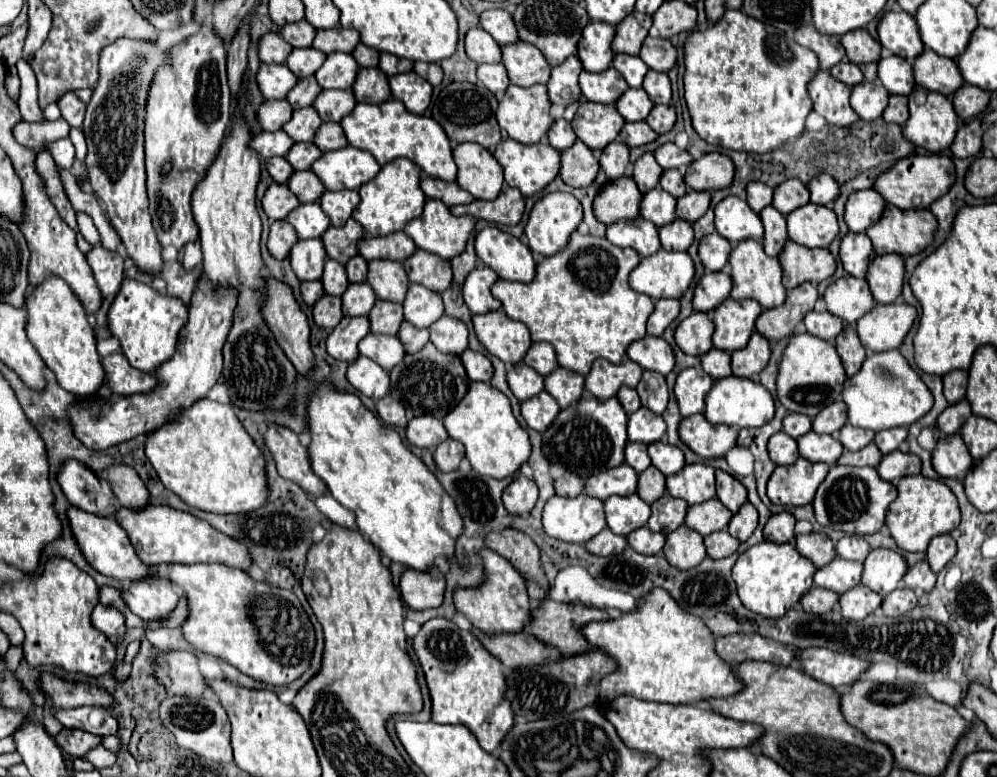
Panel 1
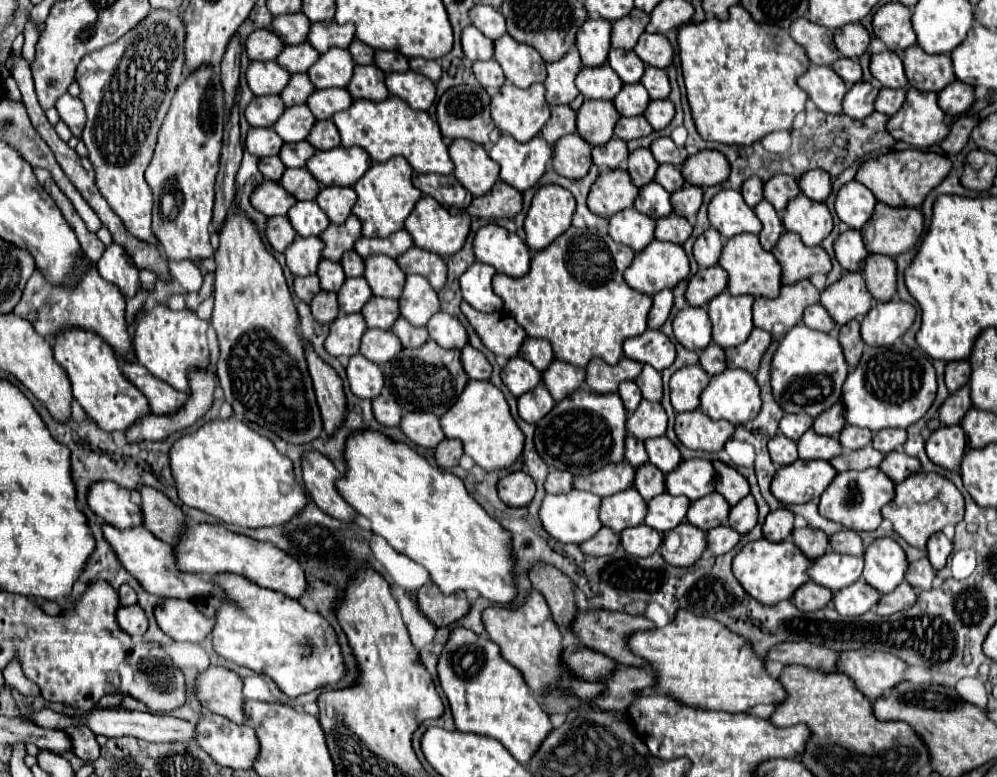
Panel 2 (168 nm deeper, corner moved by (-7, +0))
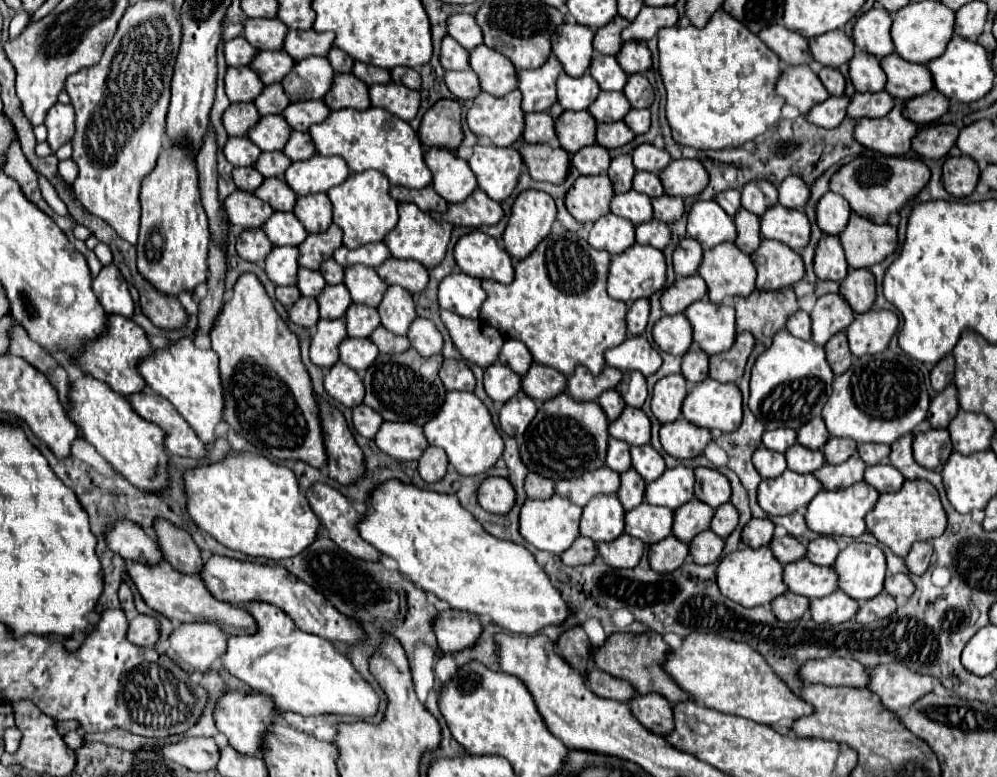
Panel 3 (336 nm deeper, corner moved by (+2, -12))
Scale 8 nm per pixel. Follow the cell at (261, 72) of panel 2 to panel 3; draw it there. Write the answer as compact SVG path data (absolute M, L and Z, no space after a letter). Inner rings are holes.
M227 67L225 73L225 95L231 103L253 101L263 91L263 83L249 67Z

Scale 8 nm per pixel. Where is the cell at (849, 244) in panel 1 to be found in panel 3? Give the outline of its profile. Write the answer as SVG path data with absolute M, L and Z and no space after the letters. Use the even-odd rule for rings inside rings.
M825 235L815 249L813 271L819 281L843 281L847 275L847 259L837 237Z

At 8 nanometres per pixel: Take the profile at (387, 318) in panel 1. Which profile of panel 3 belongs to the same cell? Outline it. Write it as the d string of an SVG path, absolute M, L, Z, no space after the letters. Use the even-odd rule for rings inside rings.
M351 303L347 313L345 313L345 323L347 323L347 335L349 337L369 337L375 327L379 327L379 313L377 309L371 309L367 305Z

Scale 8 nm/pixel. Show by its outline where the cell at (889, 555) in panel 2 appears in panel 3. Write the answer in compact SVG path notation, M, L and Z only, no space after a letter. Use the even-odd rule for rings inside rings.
M849 543L831 569L837 573L837 587L855 601L873 599L883 591L885 555L875 545Z

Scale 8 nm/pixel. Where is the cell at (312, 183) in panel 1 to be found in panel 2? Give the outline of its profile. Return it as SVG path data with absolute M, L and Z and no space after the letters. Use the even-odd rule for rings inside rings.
M286 169L286 173L280 179L280 185L292 193L298 201L314 201L320 193L320 183L314 179L314 175L304 169Z

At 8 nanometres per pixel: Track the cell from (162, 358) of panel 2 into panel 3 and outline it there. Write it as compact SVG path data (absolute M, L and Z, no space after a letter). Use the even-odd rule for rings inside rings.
M183 337L169 345L167 351L155 351L151 357L139 363L139 373L147 385L161 397L173 403L173 407L185 417L203 443L217 439L215 427L223 421L223 387L219 377L219 359L215 351L203 351L193 345L191 339Z

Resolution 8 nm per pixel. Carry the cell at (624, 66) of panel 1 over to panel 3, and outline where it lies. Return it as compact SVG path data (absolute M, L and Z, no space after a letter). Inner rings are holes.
M593 55L589 73L603 91L621 91L627 81L627 73L611 55Z

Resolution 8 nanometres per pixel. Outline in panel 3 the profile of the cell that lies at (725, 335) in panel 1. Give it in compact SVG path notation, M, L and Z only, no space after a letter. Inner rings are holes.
M709 299L691 303L685 315L693 327L693 343L707 355L723 353L735 341L735 311L731 305L715 305Z

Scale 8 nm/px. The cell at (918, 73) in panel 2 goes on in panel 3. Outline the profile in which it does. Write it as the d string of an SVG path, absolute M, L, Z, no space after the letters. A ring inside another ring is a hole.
M891 53L881 59L881 67L887 75L885 91L901 101L907 101L915 95L923 95L933 89L931 75L927 73L925 65L907 63L905 59L899 59L899 55Z

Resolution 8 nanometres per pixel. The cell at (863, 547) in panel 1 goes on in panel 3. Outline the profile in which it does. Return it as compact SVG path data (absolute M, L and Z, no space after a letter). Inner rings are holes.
M817 537L807 543L807 559L815 565L831 565L837 553L839 547L831 537Z

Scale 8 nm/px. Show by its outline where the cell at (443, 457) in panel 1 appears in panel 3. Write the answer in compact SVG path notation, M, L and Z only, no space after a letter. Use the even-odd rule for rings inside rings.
M427 447L419 459L417 471L421 475L423 481L427 483L435 483L439 479L443 479L443 475L447 473L447 455L445 451L439 451L435 447Z

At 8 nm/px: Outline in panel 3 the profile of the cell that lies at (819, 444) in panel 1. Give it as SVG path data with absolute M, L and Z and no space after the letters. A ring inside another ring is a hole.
M799 443L789 447L789 451L785 453L785 459L787 459L787 467L795 473L813 473L825 463L825 457L819 449L813 451Z

